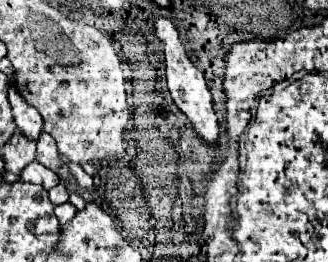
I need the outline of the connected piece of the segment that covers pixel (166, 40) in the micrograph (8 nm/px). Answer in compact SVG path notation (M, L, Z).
M158 16L156 18L156 36L164 44L164 54L166 54L166 80L168 80L168 92L170 92L174 104L178 106L180 112L186 114L186 118L190 120L196 136L202 138L202 140L206 140L206 144L216 146L218 144L220 128L218 128L218 118L214 114L214 108L212 108L212 94L208 90L208 84L204 80L204 74L188 60L188 56L184 52L184 46L180 42L178 30L172 24L172 20Z

